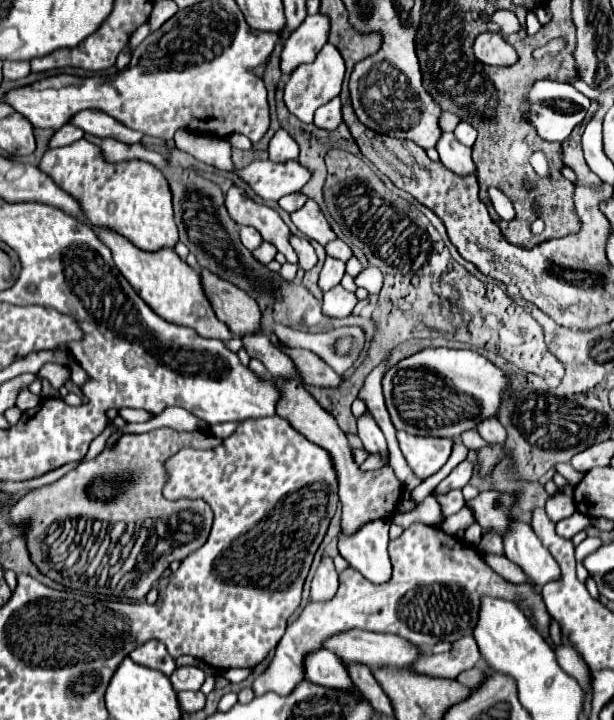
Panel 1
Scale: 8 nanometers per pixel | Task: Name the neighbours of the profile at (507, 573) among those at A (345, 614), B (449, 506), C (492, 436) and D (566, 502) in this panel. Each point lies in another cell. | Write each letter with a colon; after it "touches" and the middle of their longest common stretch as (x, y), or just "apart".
A: touches (501, 575)
B: apart
C: apart
D: apart

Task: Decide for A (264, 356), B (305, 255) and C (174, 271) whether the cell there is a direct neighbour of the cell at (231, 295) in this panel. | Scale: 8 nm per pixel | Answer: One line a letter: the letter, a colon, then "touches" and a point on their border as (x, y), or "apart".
A: touches (251, 334)
B: apart
C: touches (211, 305)

